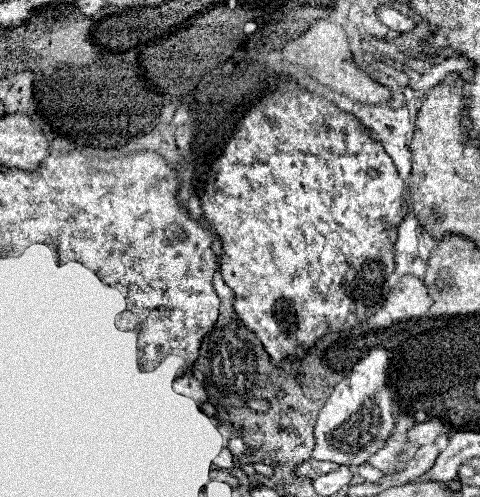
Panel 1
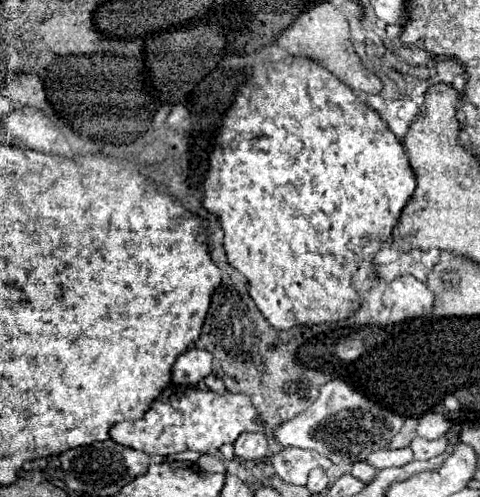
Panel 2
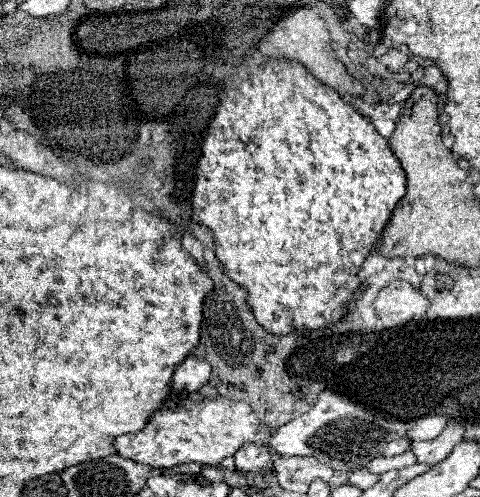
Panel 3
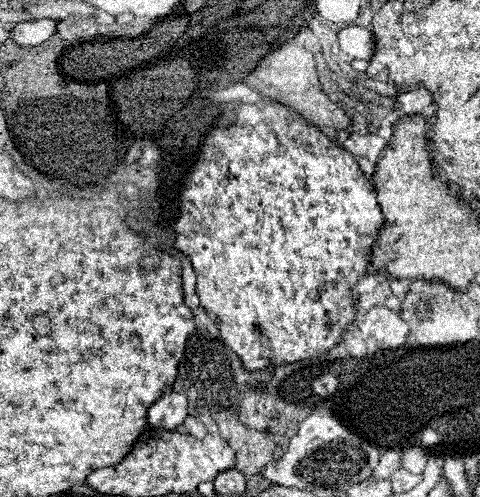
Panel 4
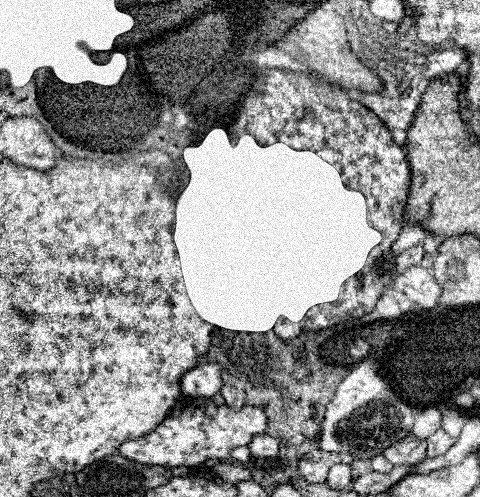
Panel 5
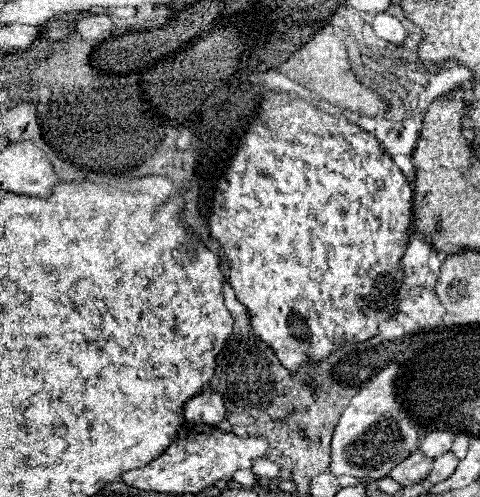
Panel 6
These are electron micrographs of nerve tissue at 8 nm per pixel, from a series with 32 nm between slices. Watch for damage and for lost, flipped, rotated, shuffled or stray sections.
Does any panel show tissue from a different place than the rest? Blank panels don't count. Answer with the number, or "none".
none

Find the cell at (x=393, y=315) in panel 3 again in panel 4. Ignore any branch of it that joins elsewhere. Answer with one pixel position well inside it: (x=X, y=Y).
(x=384, y=331)

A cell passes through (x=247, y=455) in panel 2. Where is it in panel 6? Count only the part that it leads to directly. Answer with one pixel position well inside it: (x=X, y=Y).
(x=264, y=468)

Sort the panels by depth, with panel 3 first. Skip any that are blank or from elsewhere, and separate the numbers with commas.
3, 2, 4, 5, 6, 1

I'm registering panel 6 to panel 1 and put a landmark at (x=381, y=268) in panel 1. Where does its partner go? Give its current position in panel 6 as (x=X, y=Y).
(x=394, y=280)

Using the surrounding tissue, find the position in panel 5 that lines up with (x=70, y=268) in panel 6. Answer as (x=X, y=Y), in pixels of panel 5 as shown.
(x=68, y=241)

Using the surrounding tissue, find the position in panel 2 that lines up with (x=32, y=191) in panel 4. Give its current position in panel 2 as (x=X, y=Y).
(x=64, y=144)

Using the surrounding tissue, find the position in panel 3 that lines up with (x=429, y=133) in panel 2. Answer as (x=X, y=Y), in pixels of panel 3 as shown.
(x=417, y=136)

